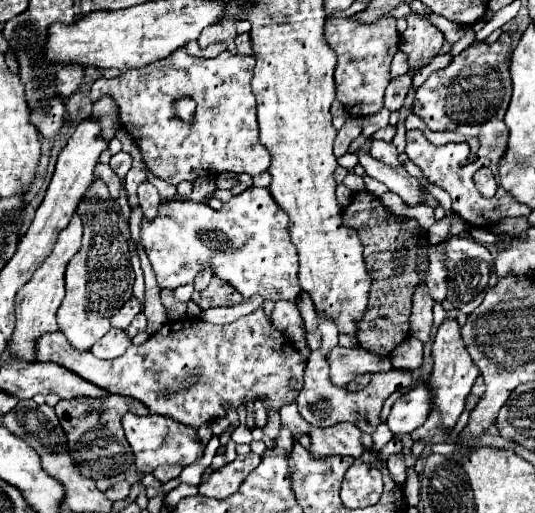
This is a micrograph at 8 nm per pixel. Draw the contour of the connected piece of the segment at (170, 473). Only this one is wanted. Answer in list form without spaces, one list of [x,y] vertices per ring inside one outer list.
[[[159,466],[159,468],[155,470],[155,478],[157,478],[161,484],[165,484],[165,482],[177,478],[181,470],[183,470],[181,466]]]

